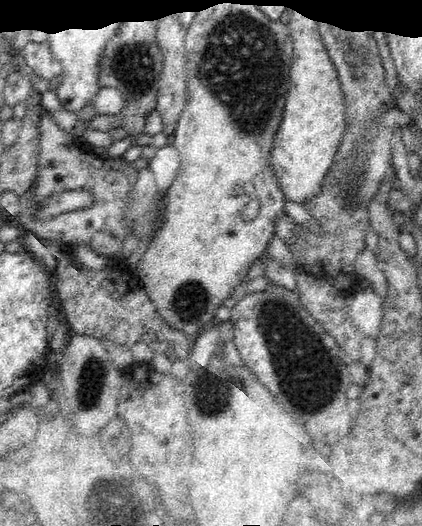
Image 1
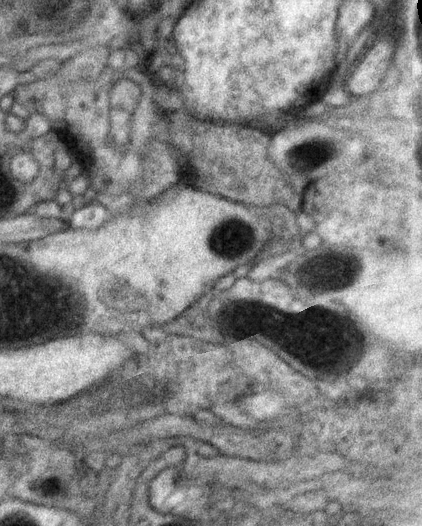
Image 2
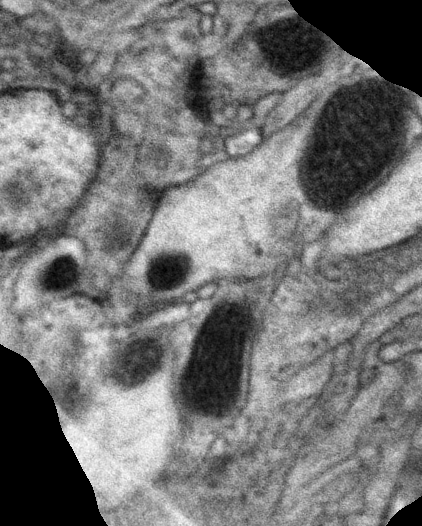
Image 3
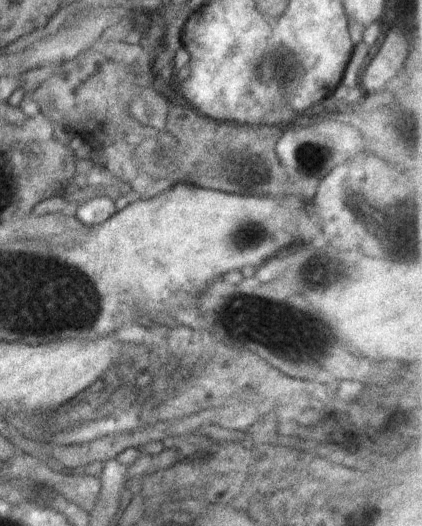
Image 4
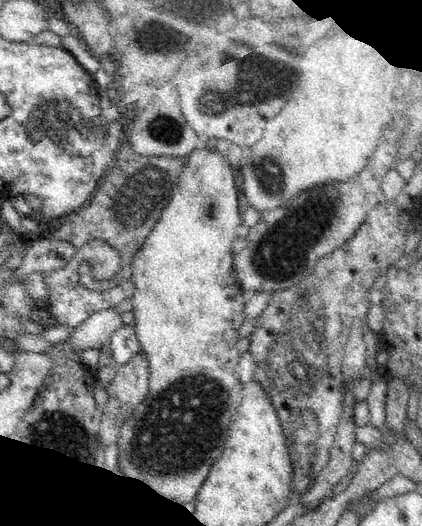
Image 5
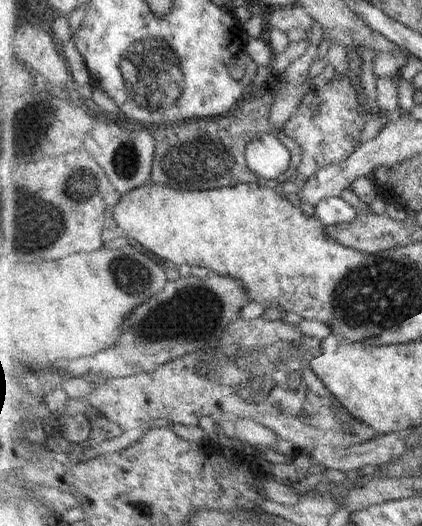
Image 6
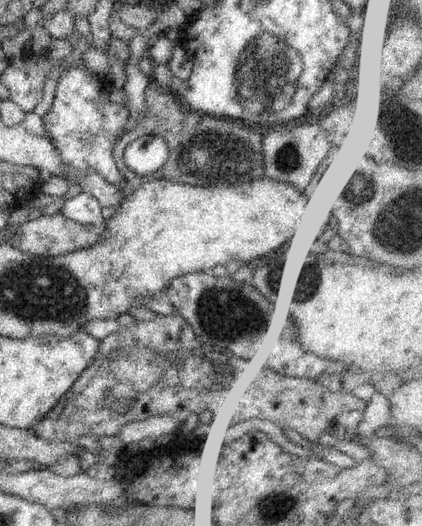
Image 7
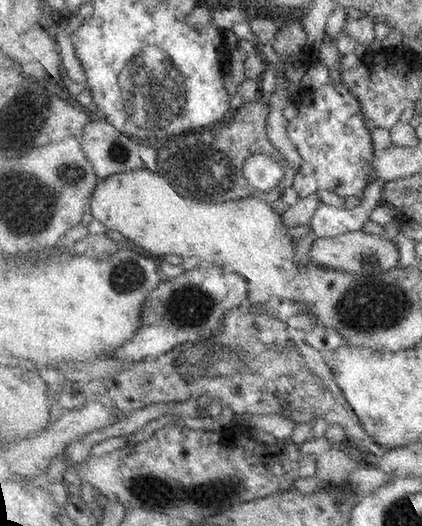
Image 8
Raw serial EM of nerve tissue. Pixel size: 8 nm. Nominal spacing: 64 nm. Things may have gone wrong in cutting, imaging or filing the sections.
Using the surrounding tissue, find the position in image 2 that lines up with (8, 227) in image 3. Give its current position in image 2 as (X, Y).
(301, 88)

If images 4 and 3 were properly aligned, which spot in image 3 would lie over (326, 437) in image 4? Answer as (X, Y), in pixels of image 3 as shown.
(271, 463)

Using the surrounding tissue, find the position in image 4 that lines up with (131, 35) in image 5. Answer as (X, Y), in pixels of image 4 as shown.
(393, 102)

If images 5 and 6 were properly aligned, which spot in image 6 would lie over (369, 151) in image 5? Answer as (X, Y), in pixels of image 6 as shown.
(59, 354)

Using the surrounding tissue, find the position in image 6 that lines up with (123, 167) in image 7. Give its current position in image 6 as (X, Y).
(288, 171)

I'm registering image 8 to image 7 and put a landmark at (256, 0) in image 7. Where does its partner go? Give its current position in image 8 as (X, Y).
(161, 14)

